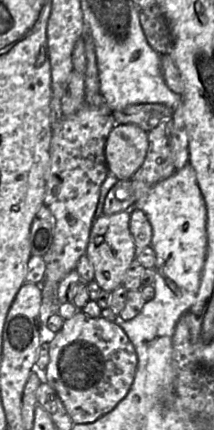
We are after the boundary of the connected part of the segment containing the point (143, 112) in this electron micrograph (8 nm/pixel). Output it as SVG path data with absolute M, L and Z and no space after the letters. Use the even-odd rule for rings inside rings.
M141 103L113 111L113 118L116 124L134 124L149 132L163 120L172 118L173 111L163 104Z

